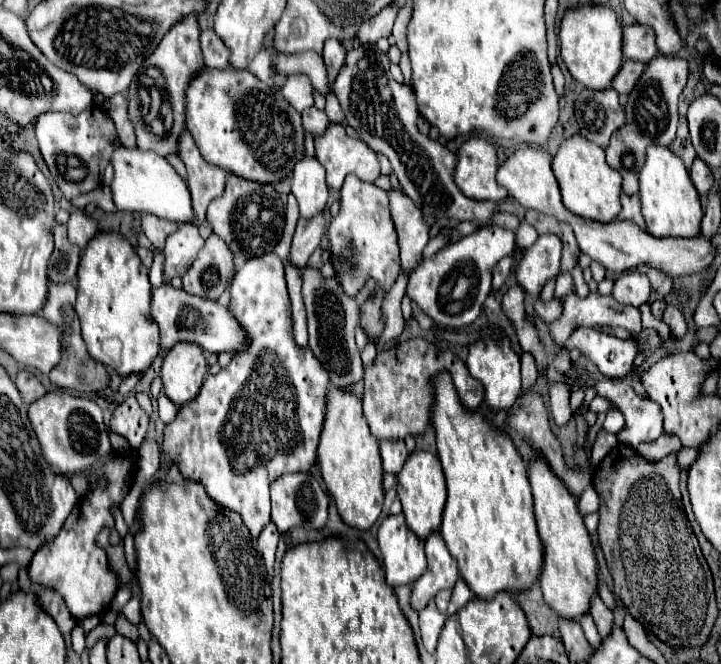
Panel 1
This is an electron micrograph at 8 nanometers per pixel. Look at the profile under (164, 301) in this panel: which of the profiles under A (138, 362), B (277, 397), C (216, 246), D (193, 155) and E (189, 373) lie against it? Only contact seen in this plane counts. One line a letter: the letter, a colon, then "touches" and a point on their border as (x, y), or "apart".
A: touches (154, 320)
B: touches (237, 323)
C: touches (197, 295)
D: apart
E: touches (188, 342)

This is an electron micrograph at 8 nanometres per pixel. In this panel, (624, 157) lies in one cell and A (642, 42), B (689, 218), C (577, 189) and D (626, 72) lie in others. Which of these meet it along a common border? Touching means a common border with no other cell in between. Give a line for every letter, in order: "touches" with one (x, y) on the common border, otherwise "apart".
A: touches (652, 58)
B: touches (644, 161)
C: touches (615, 170)
D: touches (637, 80)

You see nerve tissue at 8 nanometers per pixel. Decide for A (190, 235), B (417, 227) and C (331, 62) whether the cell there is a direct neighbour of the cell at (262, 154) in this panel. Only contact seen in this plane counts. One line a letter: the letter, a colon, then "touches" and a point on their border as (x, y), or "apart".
A: apart
B: apart
C: apart

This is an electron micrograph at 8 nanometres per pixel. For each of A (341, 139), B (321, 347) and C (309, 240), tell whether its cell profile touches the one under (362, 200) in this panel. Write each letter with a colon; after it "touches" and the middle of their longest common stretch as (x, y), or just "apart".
A: touches (361, 179)
B: touches (359, 287)
C: touches (327, 227)

